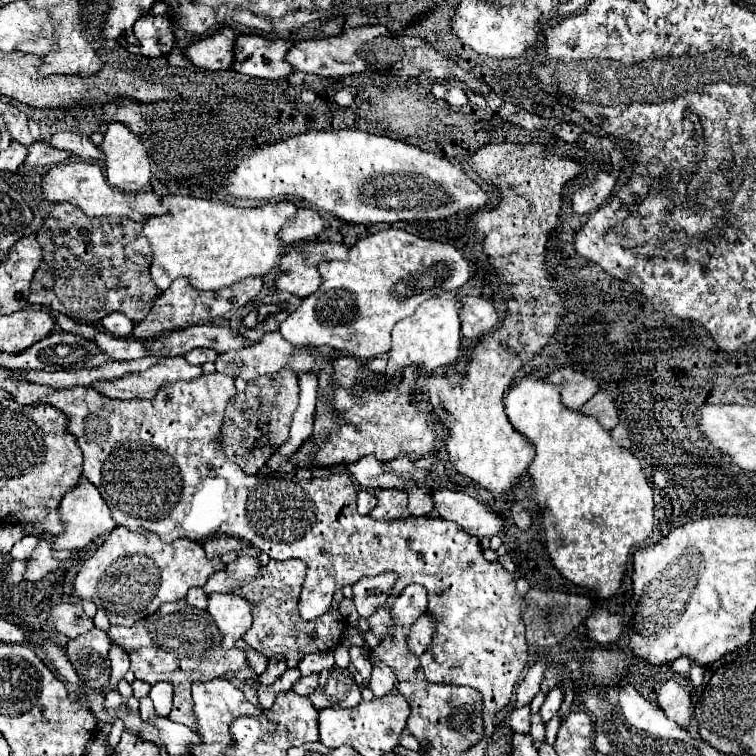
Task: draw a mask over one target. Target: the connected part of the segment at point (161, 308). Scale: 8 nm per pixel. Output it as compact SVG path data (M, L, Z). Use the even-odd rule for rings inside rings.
M180 277L168 287L168 291L162 291L158 295L158 299L156 299L154 307L150 309L148 317L134 327L134 337L142 339L142 341L148 341L148 339L156 339L158 335L162 335L166 331L184 329L184 327L190 327L190 325L198 325L198 321L220 317L220 315L224 315L232 309L244 307L250 299L254 299L260 293L260 289L262 289L262 279L260 277L242 279L236 285L224 287L220 291L198 291L188 283L188 279Z

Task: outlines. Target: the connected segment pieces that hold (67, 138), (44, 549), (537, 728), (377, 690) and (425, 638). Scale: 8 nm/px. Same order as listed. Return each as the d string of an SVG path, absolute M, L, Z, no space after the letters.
M56 133L50 139L50 145L56 149L64 149L70 151L72 155L78 155L82 159L102 159L102 153L96 145L92 145L90 139L82 137L82 135L72 135L72 133Z
M40 541L36 545L36 551L28 557L24 581L40 581L46 573L54 571L56 567L58 567L58 561L52 557L52 543Z
M532 715L532 727L530 727L530 733L532 733L532 739L534 739L534 745L540 747L544 743L544 721L540 719L540 715Z
M372 663L372 675L368 687L376 697L384 697L388 691L396 689L396 675L384 663Z
M422 615L408 633L408 647L410 651L416 651L418 647L428 649L428 645L432 643L432 631L434 631L434 621L430 615Z

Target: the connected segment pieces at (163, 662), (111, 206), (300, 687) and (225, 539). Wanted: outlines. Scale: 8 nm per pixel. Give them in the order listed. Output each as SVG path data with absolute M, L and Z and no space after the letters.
M186 601L164 603L156 613L138 621L132 627L110 627L108 637L124 647L130 655L130 671L136 679L156 685L160 681L168 681L174 687L174 707L170 719L194 729L194 713L192 713L192 697L190 687L194 683L210 681L214 677L228 677L240 691L246 693L246 699L252 705L260 705L256 697L258 675L248 667L242 649L222 649L222 635L214 625L208 611L200 611L190 607Z
M68 161L52 167L42 183L44 199L50 203L72 203L80 207L88 217L102 217L102 215L120 215L130 217L134 221L144 221L148 215L160 215L166 207L160 203L160 197L154 193L124 193L106 183L106 177L96 163L82 163L82 161Z
M312 673L312 675L302 677L300 681L296 681L294 683L294 691L298 695L310 695L316 689L316 685L318 685L318 673Z
M216 535L208 541L204 541L204 551L208 555L208 559L214 559L214 557L220 557L228 551L240 551L242 547L242 541L236 539L236 537L230 537L230 535Z

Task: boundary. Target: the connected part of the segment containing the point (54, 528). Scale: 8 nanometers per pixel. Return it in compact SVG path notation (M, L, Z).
M50 511L46 515L46 519L40 523L40 525L22 525L26 531L32 531L34 535L38 535L40 531L48 531L52 533L52 537L58 537L60 531L62 531L62 523L60 523L60 513L58 511Z

